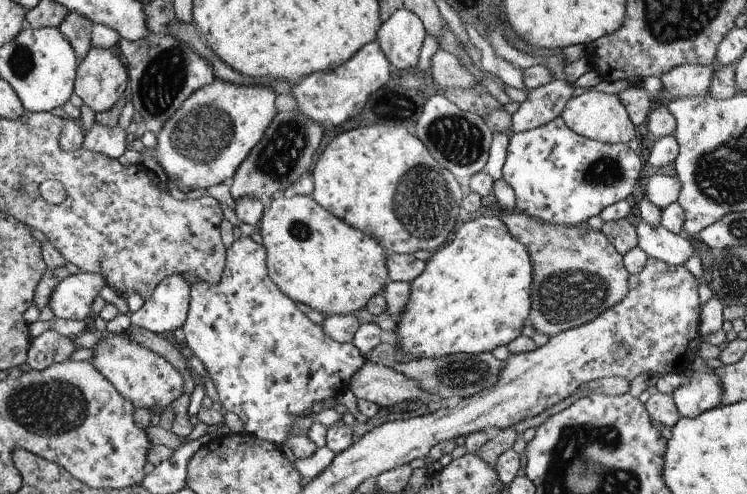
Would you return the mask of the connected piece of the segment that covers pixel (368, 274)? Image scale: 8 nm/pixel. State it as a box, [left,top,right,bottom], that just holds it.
[260,195,389,315]

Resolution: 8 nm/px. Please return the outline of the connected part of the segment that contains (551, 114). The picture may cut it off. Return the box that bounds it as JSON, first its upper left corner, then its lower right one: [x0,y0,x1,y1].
[509,80,574,135]

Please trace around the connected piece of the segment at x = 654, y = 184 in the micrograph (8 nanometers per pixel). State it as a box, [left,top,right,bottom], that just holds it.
[644,172,682,210]

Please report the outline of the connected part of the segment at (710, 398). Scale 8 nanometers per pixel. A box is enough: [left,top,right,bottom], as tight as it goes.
[672,362,722,418]

